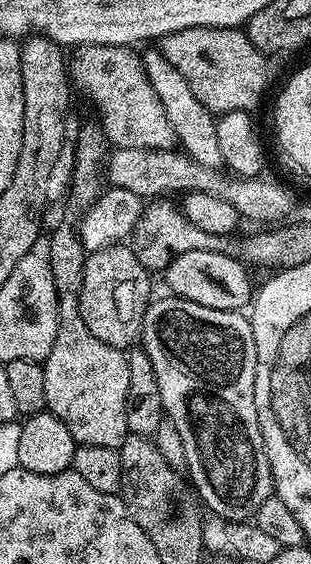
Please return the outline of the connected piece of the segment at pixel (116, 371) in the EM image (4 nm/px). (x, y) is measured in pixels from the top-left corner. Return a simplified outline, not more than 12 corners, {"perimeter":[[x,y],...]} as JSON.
{"perimeter":[[63,223],[45,248],[59,294],[42,360],[47,410],[76,444],[122,447],[129,365],[89,333],[88,252]]}

